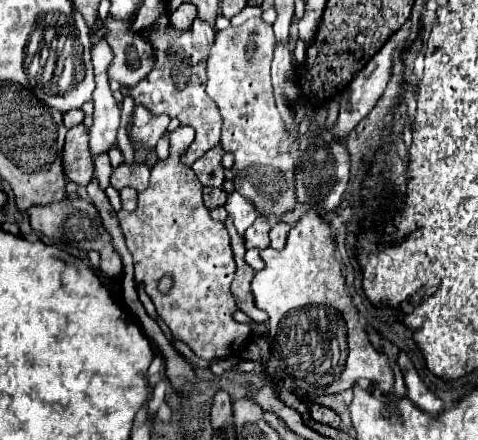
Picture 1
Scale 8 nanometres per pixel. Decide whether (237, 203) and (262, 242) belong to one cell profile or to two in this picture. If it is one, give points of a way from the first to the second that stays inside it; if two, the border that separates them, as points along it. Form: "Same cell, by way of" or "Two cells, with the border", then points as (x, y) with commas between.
Two cells, with the border (244, 235), (247, 231), (247, 228), (249, 228), (249, 226), (253, 224), (253, 222), (257, 219), (257, 216), (259, 215)

